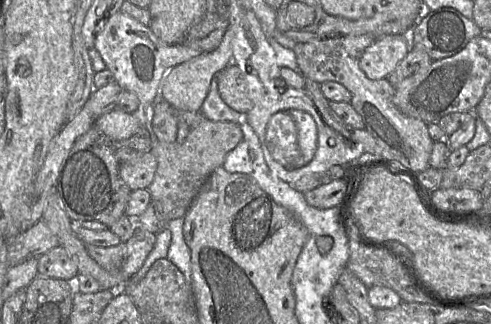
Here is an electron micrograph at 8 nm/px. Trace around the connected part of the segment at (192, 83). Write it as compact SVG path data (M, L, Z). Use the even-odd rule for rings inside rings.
M229 27L224 34L220 45L214 51L201 53L186 62L172 67L160 81L160 97L170 103L177 110L190 112L200 111L213 77L229 64L235 64L233 62L233 51L231 46L232 38L233 30Z

